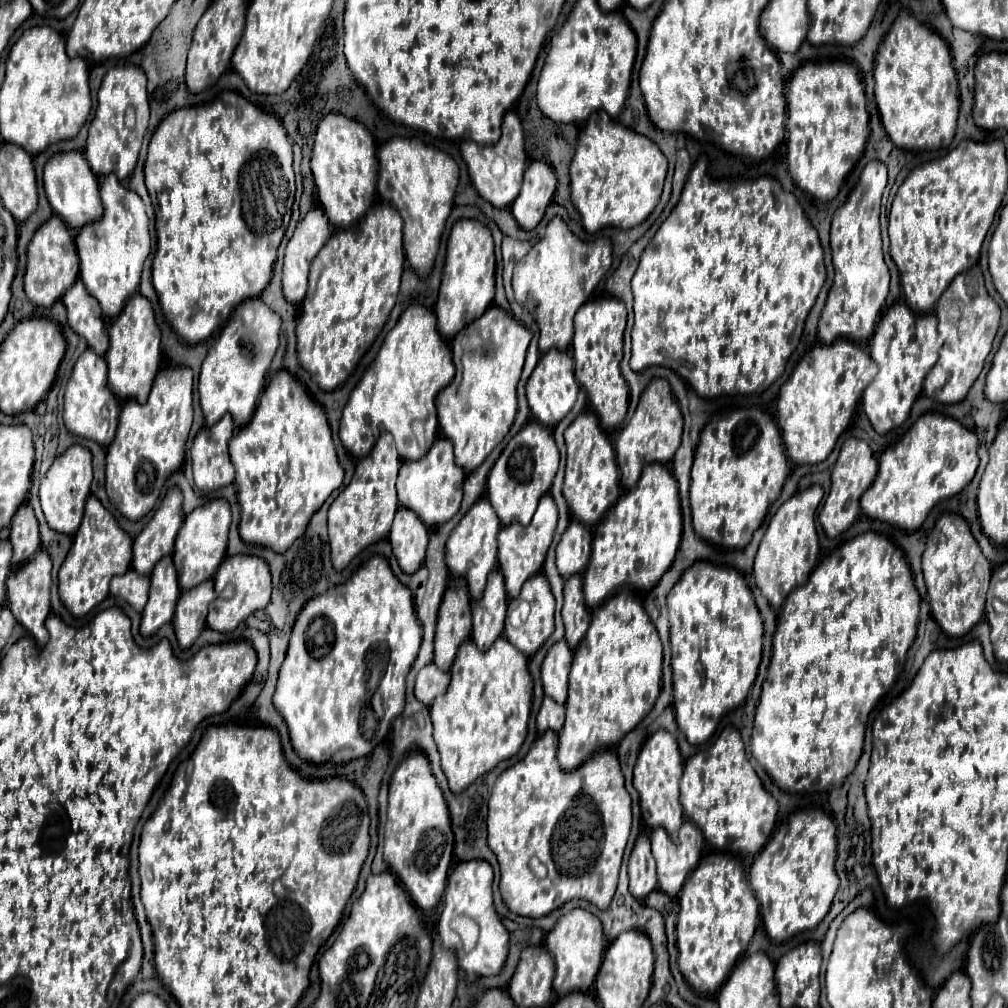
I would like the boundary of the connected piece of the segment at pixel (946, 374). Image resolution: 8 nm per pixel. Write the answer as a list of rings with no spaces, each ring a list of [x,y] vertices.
[[[979,266],[969,268],[951,282],[935,306],[935,316],[939,326],[947,328],[949,334],[939,352],[937,364],[923,382],[923,392],[941,404],[955,404],[967,396],[969,388],[981,374],[983,362],[991,352],[991,344],[999,326],[999,306],[985,290]]]

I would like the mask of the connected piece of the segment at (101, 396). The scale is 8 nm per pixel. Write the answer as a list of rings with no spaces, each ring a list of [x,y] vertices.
[[[87,348],[79,356],[79,360],[75,362],[73,374],[71,374],[67,388],[65,388],[63,420],[65,420],[67,430],[75,436],[93,440],[99,446],[107,448],[111,444],[111,440],[115,438],[115,428],[117,428],[117,422],[119,422],[119,408],[121,408],[121,404],[107,384],[107,362],[105,362],[105,358],[97,356],[91,348]]]

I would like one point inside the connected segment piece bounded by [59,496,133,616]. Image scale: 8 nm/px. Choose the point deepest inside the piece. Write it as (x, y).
(100, 549)

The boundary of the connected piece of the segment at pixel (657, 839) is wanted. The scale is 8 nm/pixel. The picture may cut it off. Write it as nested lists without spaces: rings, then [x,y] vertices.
[[[689,820],[679,830],[679,844],[673,844],[663,828],[655,828],[651,832],[651,848],[657,864],[661,892],[665,892],[667,896],[679,894],[687,876],[695,870],[695,864],[699,864],[703,846],[703,834]]]

